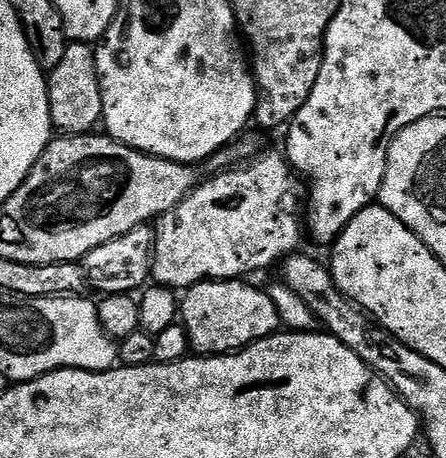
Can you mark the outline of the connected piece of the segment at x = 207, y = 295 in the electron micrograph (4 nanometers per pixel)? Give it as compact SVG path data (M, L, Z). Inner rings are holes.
M245 280L201 281L180 297L180 323L186 329L191 350L198 355L237 353L255 341L279 332L276 303L265 288L245 285Z

